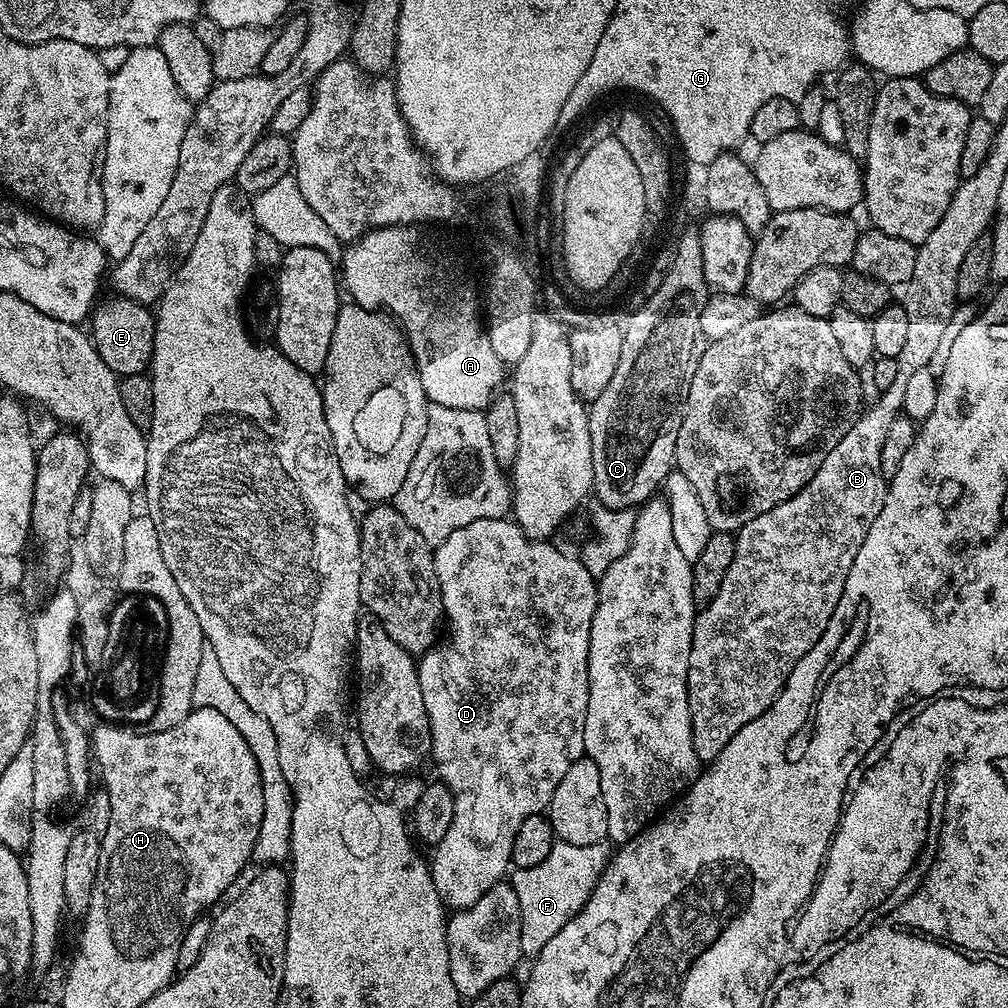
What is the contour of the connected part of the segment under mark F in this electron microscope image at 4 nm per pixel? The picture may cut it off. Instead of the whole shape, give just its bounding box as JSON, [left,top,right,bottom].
[510,840,613,958]

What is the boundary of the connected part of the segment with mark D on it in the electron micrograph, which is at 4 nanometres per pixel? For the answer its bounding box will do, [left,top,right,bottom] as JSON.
[418,518,598,910]

